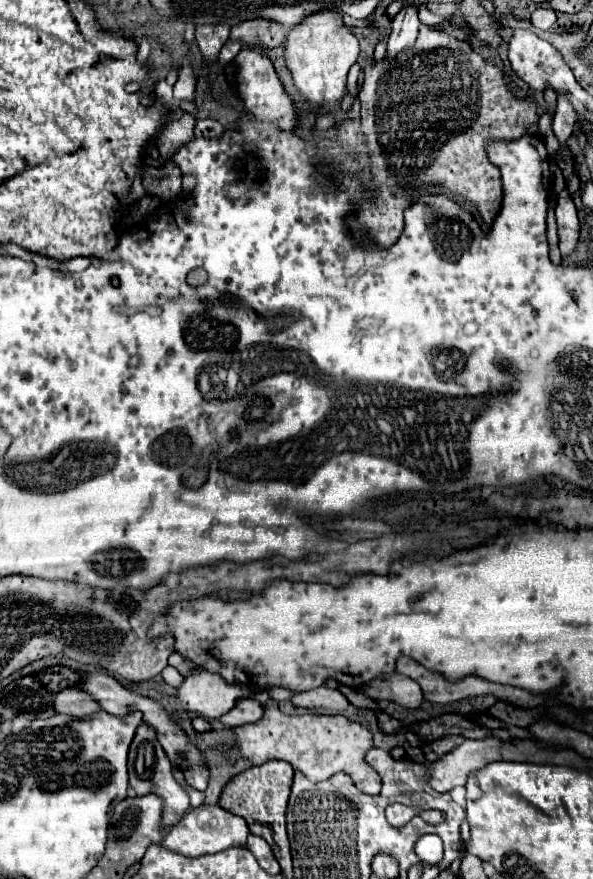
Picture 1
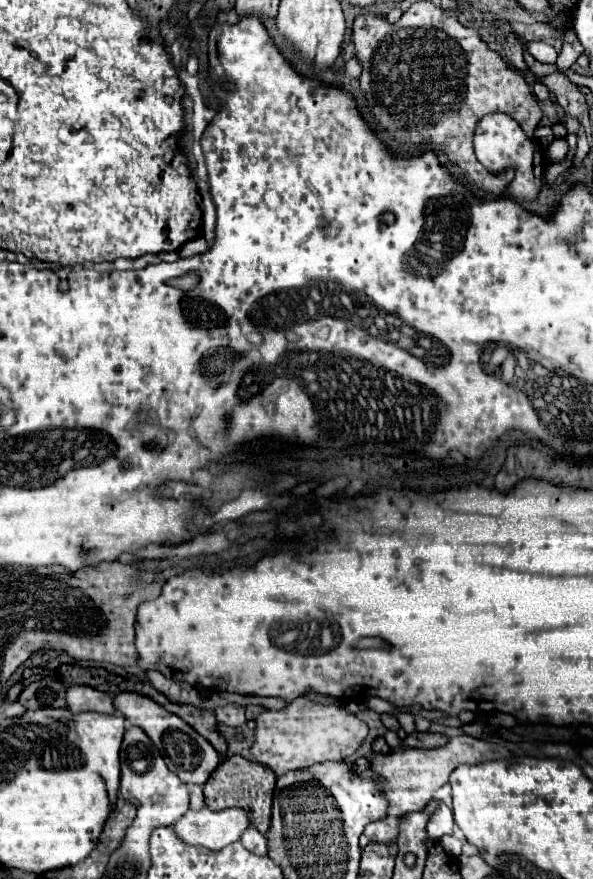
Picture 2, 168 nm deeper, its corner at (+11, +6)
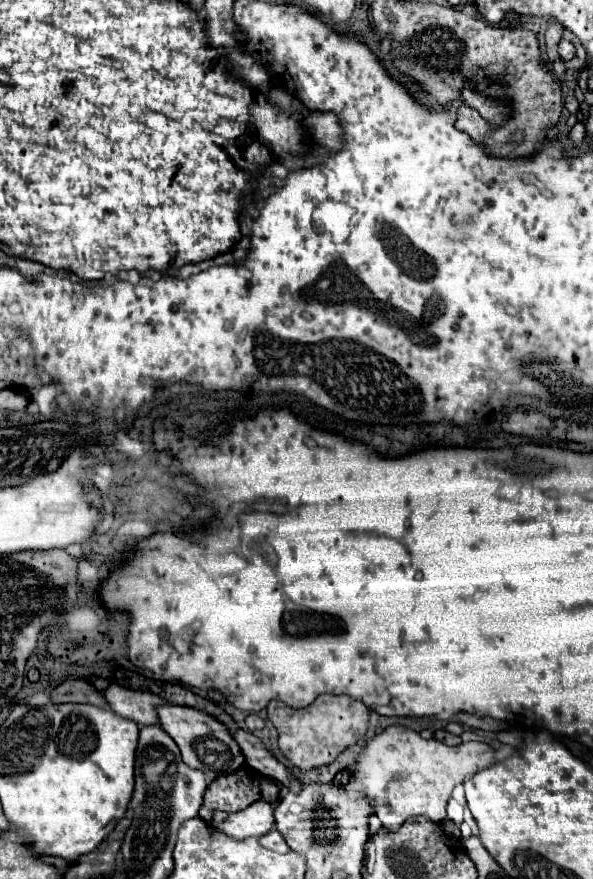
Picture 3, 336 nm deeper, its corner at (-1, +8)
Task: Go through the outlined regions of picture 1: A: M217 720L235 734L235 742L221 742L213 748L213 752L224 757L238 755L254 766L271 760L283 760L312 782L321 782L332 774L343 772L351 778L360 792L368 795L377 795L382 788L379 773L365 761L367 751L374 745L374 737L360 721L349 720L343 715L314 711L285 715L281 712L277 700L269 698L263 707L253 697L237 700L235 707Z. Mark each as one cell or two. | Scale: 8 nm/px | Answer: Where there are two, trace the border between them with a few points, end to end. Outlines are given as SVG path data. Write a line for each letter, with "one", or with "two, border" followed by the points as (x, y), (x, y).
A: two, border (264, 707), (262, 716), (254, 722), (242, 723), (230, 729)

